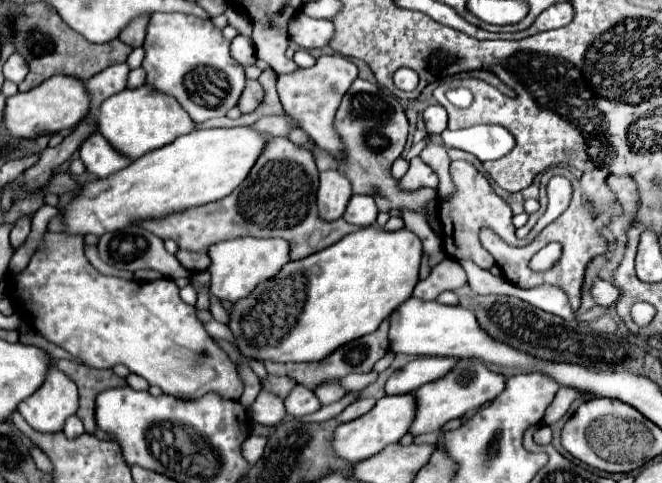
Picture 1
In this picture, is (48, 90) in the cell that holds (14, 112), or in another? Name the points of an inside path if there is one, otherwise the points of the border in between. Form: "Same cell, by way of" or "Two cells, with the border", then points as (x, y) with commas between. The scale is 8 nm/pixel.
Same cell, by way of (31, 101)

